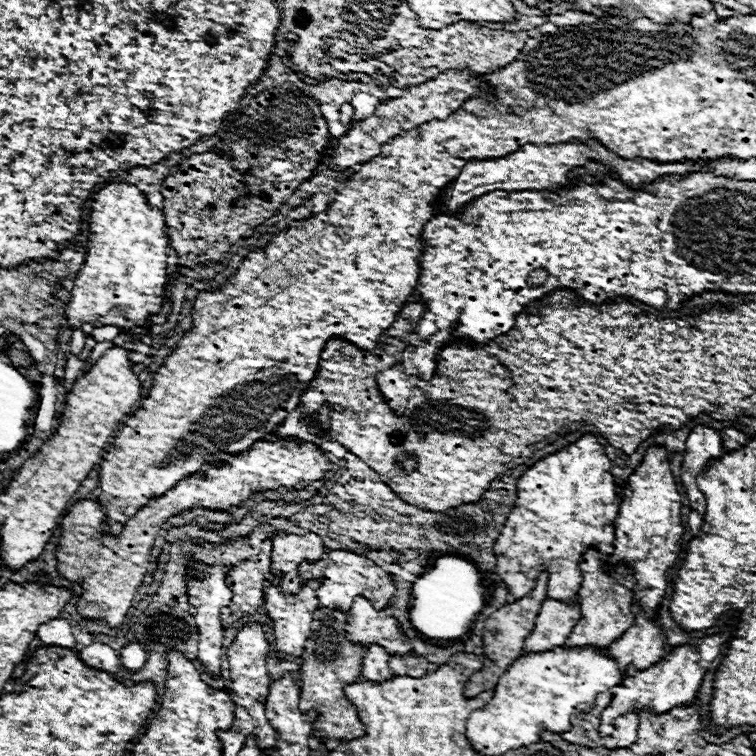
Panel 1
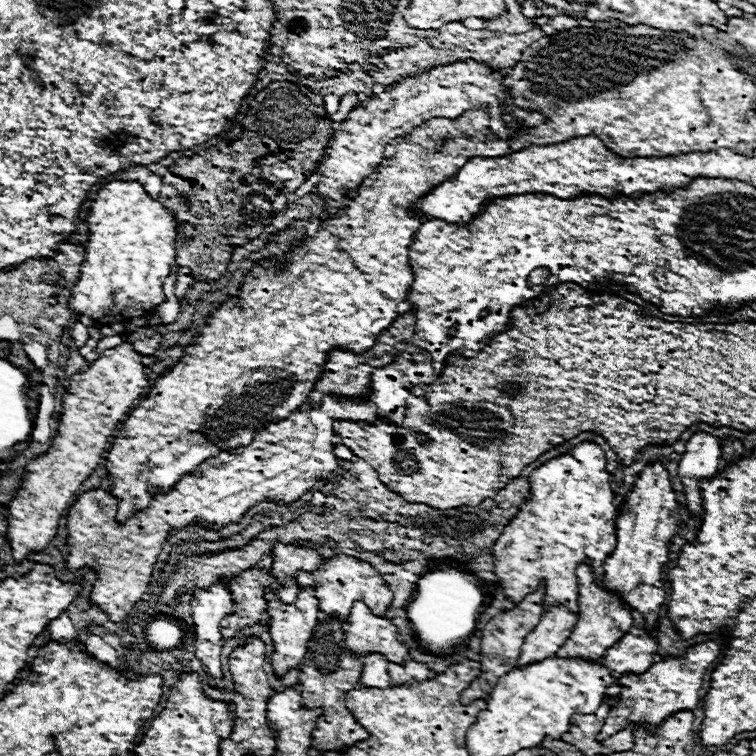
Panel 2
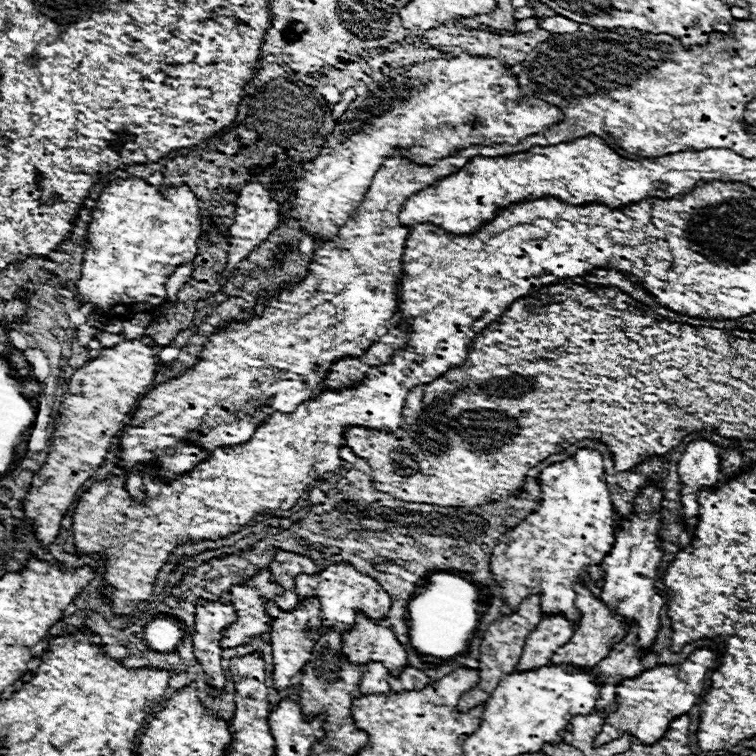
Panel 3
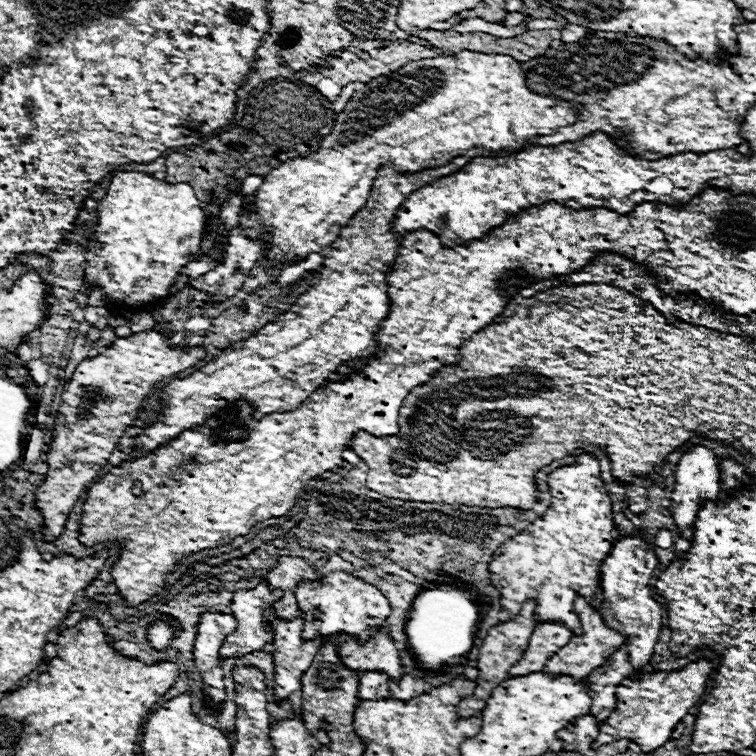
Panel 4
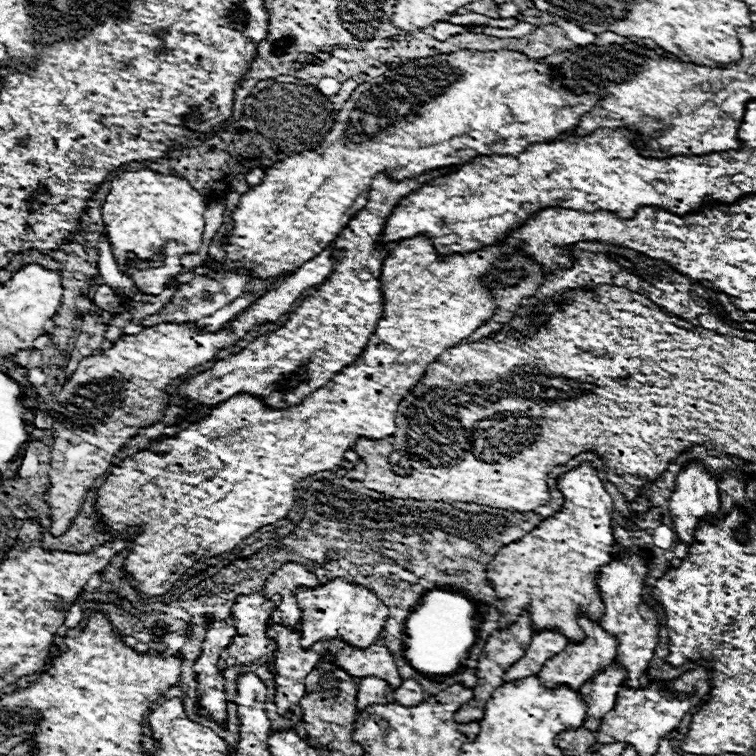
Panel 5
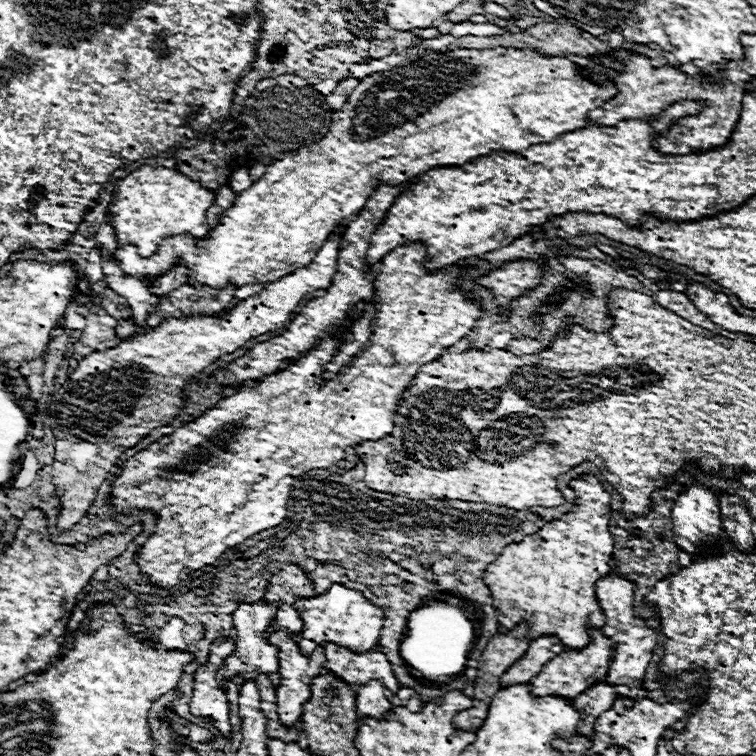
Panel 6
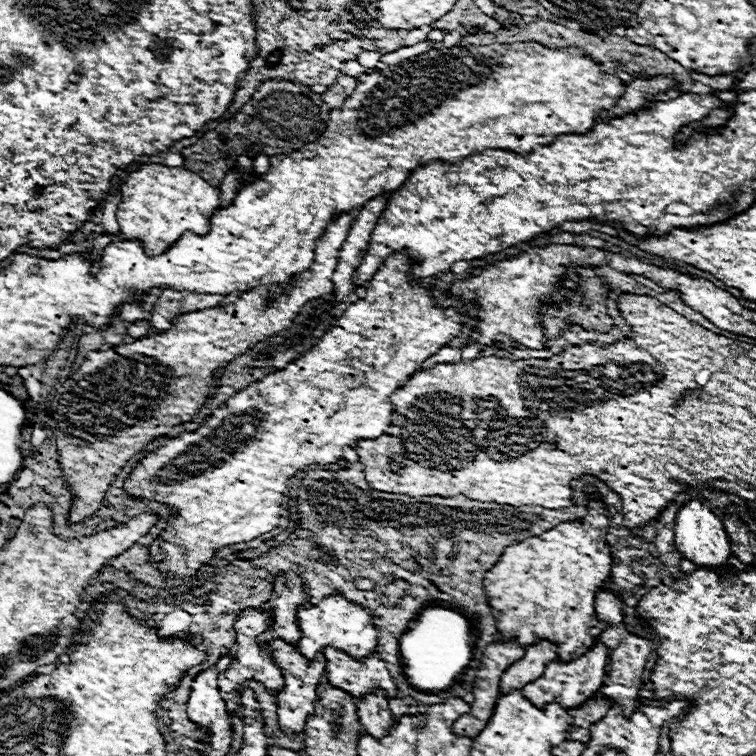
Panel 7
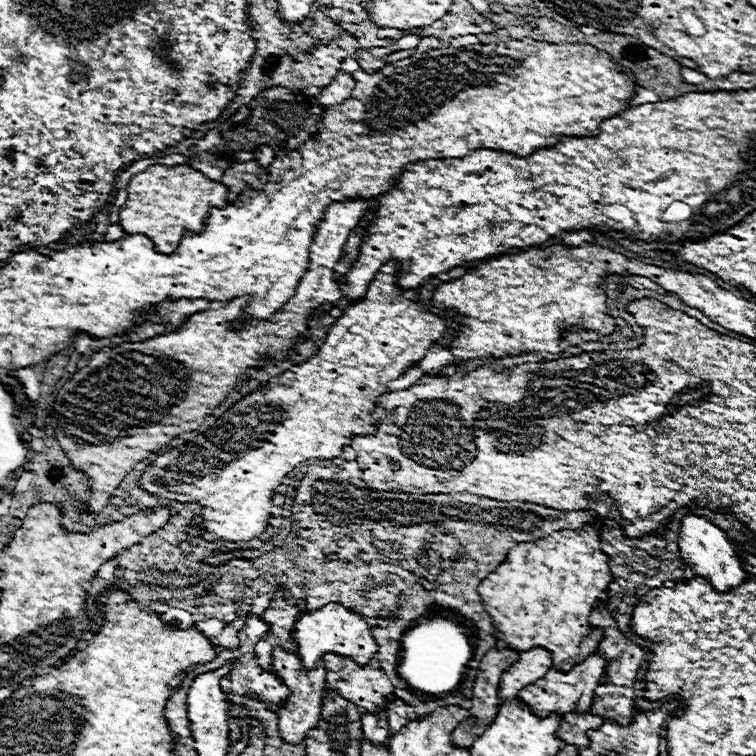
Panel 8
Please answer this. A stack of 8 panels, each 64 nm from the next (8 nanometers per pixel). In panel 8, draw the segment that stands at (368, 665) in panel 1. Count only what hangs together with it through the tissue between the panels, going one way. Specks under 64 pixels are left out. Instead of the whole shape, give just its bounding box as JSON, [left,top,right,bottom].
[360,710,390,744]

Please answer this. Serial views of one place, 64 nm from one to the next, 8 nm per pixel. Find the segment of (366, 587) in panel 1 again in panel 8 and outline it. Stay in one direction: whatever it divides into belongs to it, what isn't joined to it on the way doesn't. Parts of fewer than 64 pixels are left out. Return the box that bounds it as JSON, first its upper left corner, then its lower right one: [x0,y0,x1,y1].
[294,602,376,668]

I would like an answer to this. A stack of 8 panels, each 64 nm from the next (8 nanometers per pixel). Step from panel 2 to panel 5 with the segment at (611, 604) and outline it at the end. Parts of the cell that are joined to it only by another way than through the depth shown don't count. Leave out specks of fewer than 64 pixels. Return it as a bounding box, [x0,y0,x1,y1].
[538,614,618,690]

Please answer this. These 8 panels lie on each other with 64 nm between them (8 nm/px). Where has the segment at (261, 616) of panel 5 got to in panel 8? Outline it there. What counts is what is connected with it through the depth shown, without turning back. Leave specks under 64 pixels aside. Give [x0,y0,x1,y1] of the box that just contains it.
[238,614,270,638]

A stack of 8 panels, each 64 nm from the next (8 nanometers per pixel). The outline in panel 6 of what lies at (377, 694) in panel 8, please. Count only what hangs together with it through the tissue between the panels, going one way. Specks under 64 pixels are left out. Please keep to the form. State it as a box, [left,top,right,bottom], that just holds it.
[324,642,400,694]

